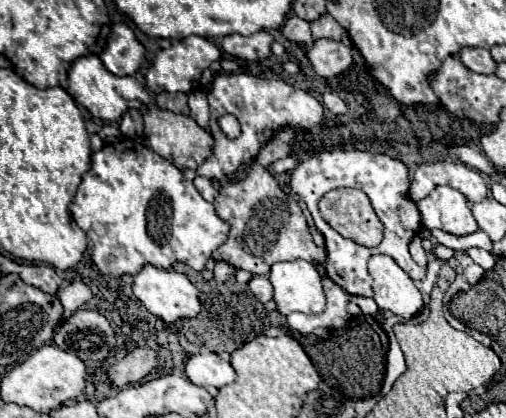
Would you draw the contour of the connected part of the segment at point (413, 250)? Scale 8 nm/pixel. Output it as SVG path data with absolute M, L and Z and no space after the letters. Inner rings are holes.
M418 235L410 241L410 255L412 255L412 259L414 259L418 265L426 267L426 253L424 253L424 249L422 249L422 245L420 245L420 237L418 237Z

